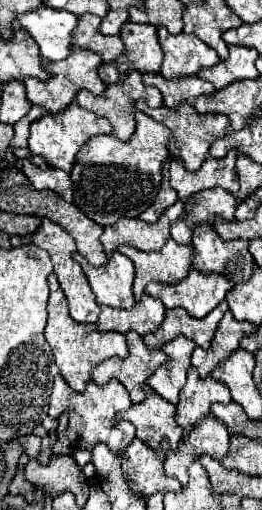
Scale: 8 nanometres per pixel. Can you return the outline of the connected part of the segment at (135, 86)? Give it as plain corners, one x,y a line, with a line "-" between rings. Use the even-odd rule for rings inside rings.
134,70
132,74
128,74
128,76
124,78
124,82
120,82
120,84
116,84
116,86
108,86
102,96
94,96
94,94
90,94
90,92
86,92
86,90
82,90
80,94
76,94
76,102
78,102
84,110
90,110
90,112
94,112
94,114
98,114
98,116
106,116
106,118
108,118
108,122
110,122
112,128
114,128
114,136
116,136
118,140
122,140
122,142
128,142
128,140
132,138
134,130
136,130
136,120
134,120
132,112
134,112
134,104
136,104
138,100
144,100
150,108
160,108
160,106
164,104
160,90
156,90
156,88
152,88
152,86
144,86
144,84
142,84
142,74
136,72
136,70

